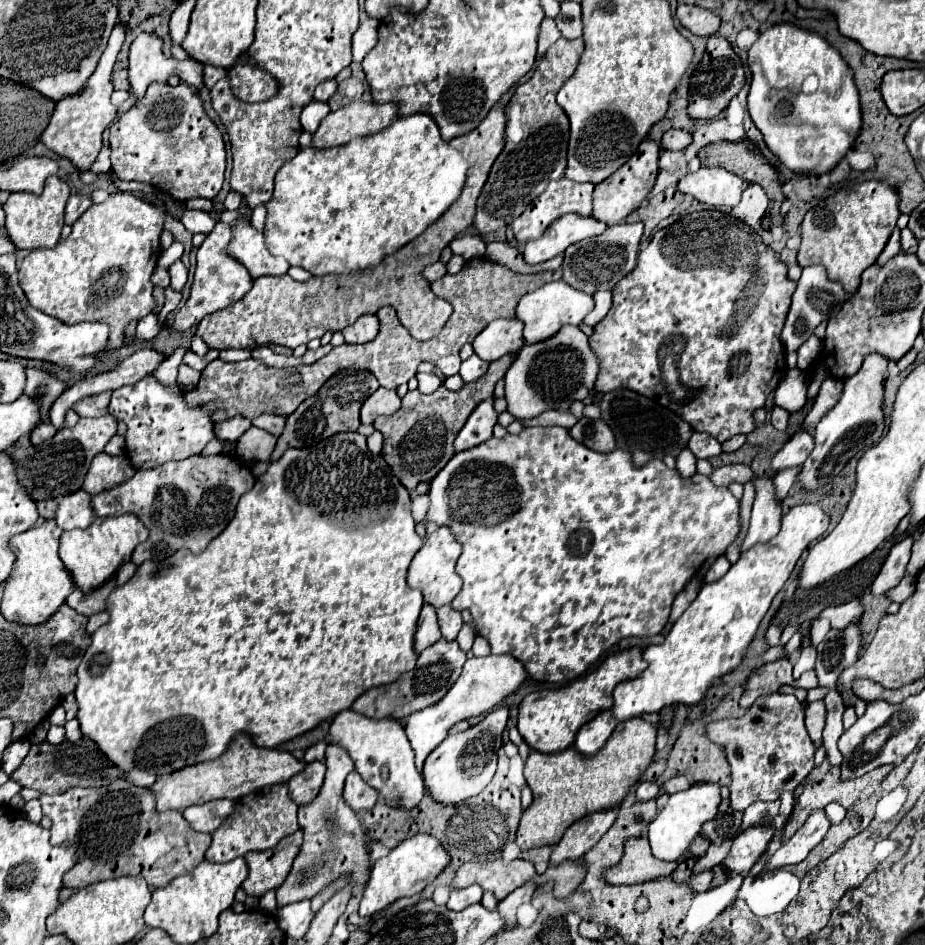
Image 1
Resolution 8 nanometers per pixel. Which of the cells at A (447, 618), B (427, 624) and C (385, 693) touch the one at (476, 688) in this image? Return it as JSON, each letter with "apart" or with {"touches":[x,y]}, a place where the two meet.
{"A":"apart","B":"apart","C":{"touches":[439,699]}}

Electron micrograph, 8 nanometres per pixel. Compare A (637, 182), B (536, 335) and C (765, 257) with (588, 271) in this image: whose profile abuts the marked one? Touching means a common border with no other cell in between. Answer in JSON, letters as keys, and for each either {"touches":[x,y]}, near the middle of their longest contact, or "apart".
{"A":{"touches":[616,223]},"B":{"touches":[577,289]},"C":{"touches":[627,273]}}

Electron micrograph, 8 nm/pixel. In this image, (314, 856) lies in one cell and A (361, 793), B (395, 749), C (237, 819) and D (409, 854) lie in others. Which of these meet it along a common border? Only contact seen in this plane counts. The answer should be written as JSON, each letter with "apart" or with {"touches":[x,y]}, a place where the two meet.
{"A":{"touches":[343,795]},"B":{"touches":[346,753]},"C":{"touches":[297,818]},"D":{"touches":[363,891]}}

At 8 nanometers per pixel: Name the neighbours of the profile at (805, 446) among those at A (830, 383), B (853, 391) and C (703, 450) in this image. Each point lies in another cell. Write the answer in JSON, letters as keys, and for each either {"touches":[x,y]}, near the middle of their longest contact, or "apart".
{"A":{"touches":[806,429]},"B":{"touches":[812,450]},"C":"apart"}

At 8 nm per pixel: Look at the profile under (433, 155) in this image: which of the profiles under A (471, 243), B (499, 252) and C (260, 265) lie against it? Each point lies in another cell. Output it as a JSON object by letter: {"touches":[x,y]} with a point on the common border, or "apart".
{"A":"apart","B":"apart","C":{"touches":[272,253]}}

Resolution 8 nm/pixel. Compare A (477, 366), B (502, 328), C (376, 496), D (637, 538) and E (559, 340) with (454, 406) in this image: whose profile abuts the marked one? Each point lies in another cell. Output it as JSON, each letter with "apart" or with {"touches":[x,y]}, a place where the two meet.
{"A":{"touches":[480,376]},"B":{"touches":[501,357]},"C":{"touches":[393,473]},"D":{"touches":[443,467]},"E":{"touches":[509,367]}}

